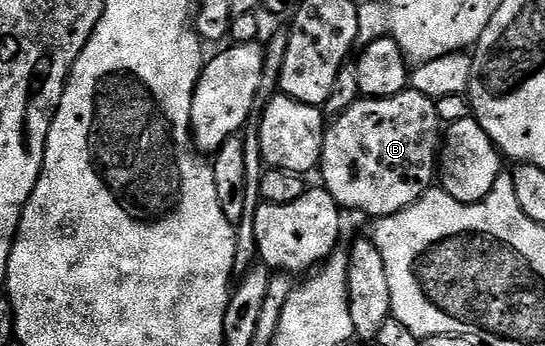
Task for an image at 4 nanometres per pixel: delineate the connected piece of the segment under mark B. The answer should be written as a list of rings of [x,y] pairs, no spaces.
[[[406,90],[387,98],[358,98],[325,129],[321,151],[320,183],[335,198],[337,205],[365,216],[380,218],[407,210],[434,187],[442,145],[443,125],[437,113],[437,102],[416,90]]]

